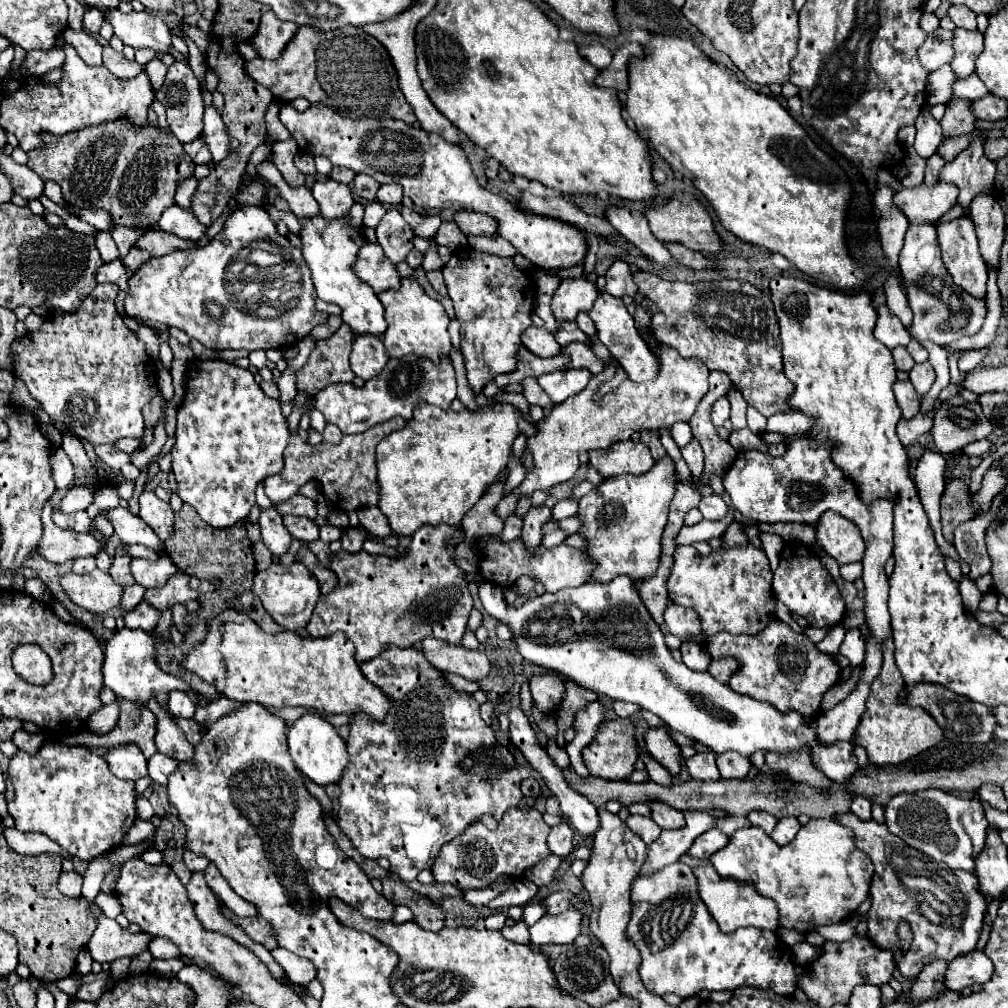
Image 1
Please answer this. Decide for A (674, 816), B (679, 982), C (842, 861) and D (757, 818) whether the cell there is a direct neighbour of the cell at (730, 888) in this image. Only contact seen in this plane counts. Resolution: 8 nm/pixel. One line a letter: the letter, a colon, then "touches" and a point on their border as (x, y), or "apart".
A: apart
B: touches (715, 919)
C: touches (753, 887)
D: apart

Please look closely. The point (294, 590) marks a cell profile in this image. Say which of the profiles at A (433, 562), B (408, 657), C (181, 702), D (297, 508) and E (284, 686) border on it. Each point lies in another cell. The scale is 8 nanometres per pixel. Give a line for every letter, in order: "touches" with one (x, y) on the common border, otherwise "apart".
A: touches (312, 611)
B: apart
C: apart
D: apart
E: touches (288, 630)

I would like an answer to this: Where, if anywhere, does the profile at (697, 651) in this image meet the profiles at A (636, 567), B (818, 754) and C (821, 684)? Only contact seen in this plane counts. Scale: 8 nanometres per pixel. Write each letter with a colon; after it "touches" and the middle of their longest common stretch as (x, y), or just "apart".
A: apart
B: touches (692, 669)
C: touches (707, 649)

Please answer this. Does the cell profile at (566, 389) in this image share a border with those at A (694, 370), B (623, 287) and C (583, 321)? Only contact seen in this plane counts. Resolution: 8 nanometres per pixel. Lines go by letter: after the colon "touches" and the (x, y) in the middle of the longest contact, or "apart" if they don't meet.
A: touches (574, 393)
B: apart
C: apart

